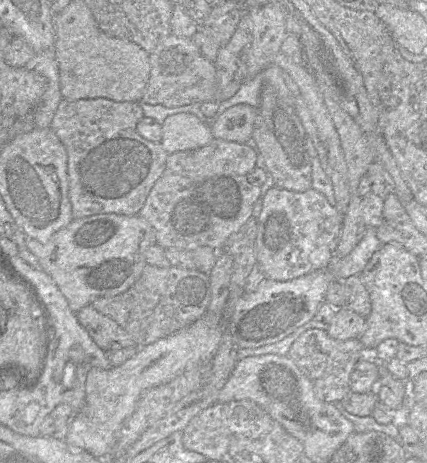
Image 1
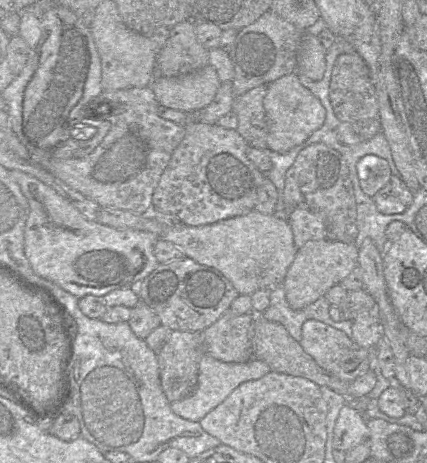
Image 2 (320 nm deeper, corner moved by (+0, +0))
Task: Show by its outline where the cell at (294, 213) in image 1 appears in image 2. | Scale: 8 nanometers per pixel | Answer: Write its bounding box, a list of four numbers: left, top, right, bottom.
[287,207,327,249]

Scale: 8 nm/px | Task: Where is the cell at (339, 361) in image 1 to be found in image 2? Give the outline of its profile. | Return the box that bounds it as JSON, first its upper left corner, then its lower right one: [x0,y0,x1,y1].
[300,320,355,373]

